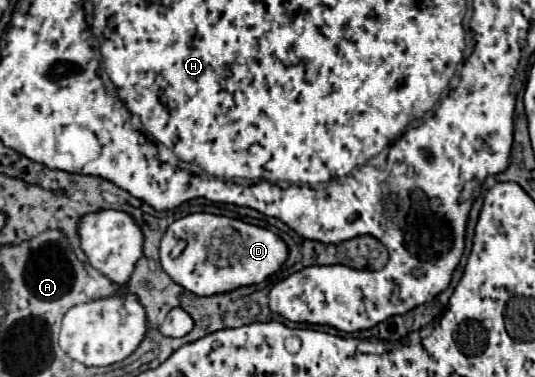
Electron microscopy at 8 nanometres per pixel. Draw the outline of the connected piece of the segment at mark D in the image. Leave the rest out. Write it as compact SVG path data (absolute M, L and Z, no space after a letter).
M184 216L168 226L160 244L160 264L164 272L196 296L214 296L240 286L260 284L272 276L286 258L288 246L280 236L266 228L244 224L242 220L226 216Z

